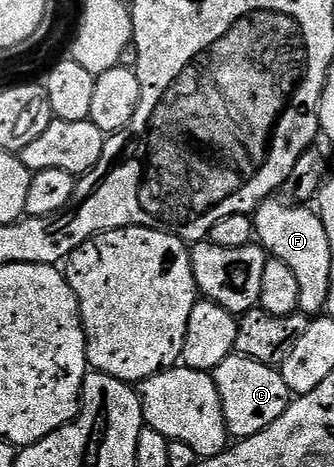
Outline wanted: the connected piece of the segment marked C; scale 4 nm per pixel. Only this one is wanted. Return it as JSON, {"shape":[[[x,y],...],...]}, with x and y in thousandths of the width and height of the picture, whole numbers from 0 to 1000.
{"shape":[[[695,760],[638,792],[638,805],[662,846],[680,923],[695,938],[754,936],[793,923],[793,914],[841,897],[847,882],[871,869],[877,846],[826,784],[769,777],[769,769]]]}

